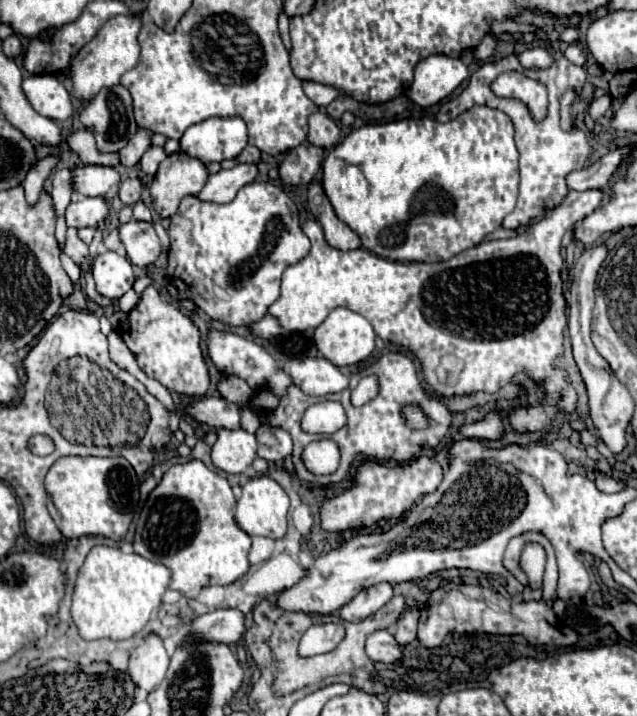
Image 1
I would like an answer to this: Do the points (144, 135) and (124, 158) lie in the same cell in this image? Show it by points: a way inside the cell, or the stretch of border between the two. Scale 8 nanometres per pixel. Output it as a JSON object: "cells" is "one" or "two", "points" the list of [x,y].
{"cells":"one","points":[[135,152]]}

